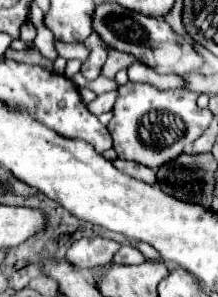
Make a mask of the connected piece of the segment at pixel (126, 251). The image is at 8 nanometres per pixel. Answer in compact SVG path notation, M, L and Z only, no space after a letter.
M122 245L122 247L116 251L116 255L112 257L110 263L114 263L114 265L138 265L138 263L142 263L142 261L144 261L144 255L142 255L138 249L128 247L128 245Z

